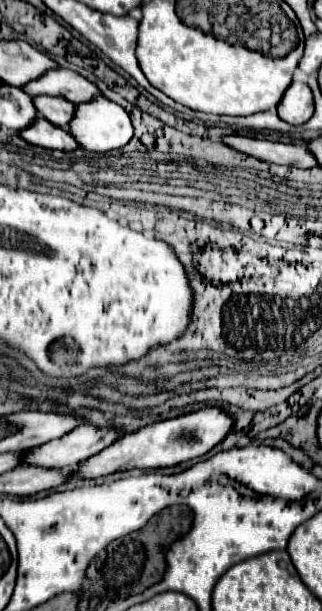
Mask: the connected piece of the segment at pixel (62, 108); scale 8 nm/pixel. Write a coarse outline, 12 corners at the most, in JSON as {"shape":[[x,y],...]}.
{"shape":[[63,97],[35,99],[39,115],[67,127],[75,105]]}

